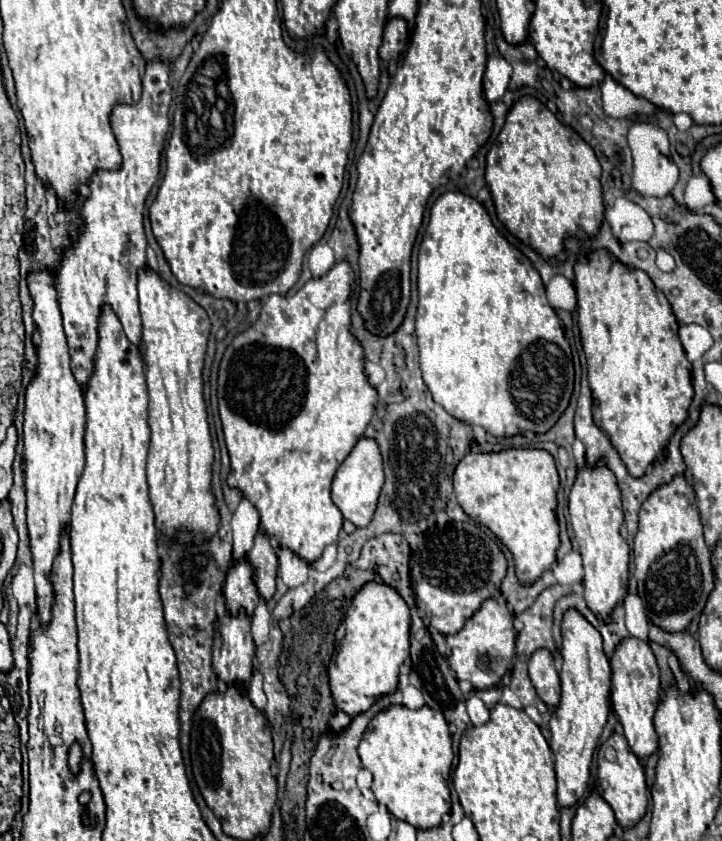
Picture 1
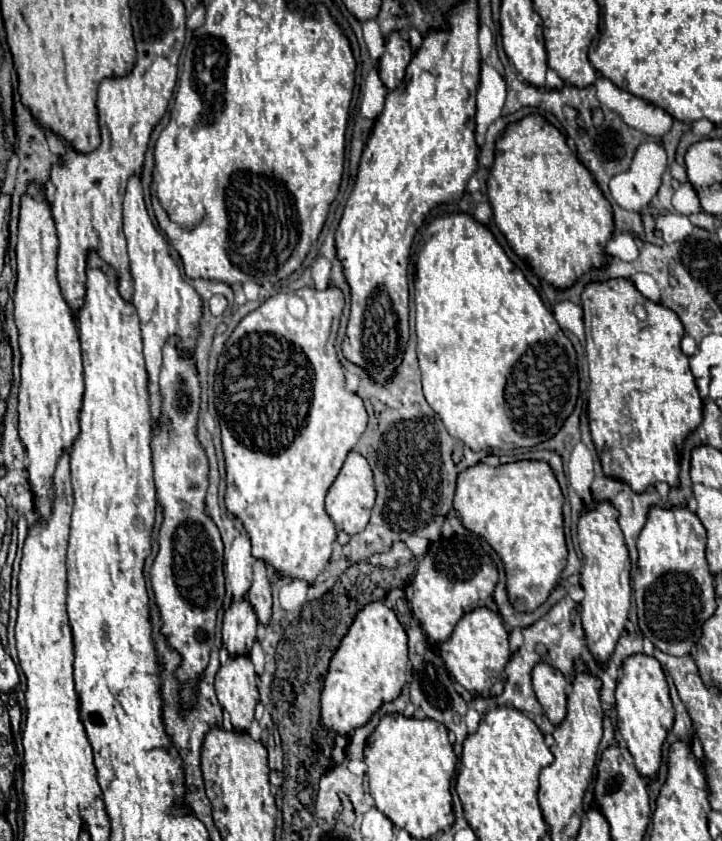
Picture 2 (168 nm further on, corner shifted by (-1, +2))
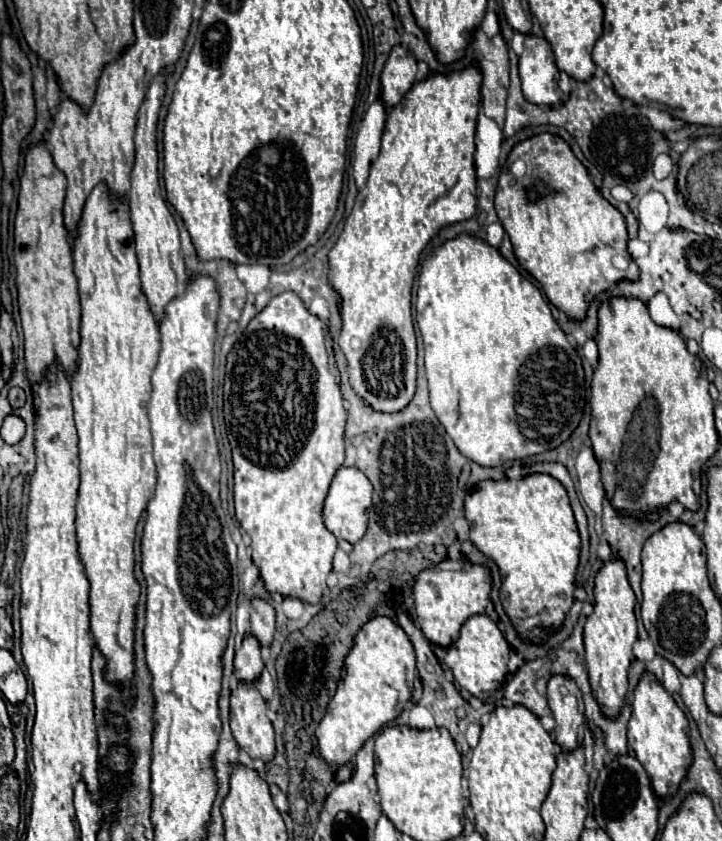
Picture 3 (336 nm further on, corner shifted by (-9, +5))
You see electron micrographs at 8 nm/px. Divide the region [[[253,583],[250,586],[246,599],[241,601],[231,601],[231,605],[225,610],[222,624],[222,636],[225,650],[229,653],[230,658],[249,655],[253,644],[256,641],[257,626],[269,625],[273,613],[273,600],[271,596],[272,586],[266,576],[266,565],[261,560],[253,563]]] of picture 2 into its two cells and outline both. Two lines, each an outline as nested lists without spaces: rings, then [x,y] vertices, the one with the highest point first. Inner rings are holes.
[[[255,559],[252,569],[253,583],[250,586],[246,599],[248,599],[256,614],[257,625],[267,627],[273,613],[272,586],[266,576],[265,562]]]
[[[248,599],[231,601],[225,610],[222,636],[230,658],[249,655],[256,641],[257,617]]]

